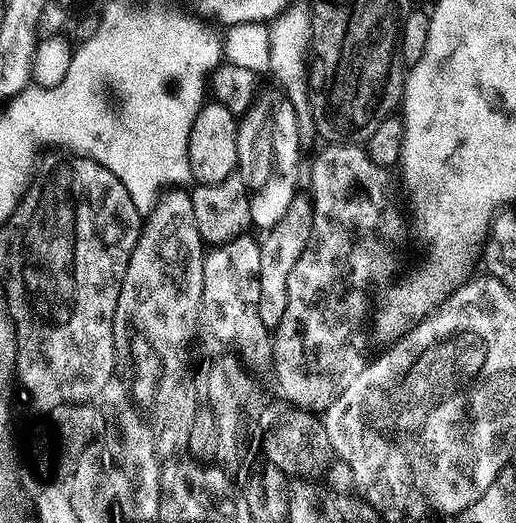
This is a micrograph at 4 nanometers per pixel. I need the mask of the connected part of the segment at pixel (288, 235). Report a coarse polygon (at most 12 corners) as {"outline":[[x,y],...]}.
{"outline":[[296,195],[262,237],[261,322],[274,330],[289,273],[311,233],[311,204]]}

